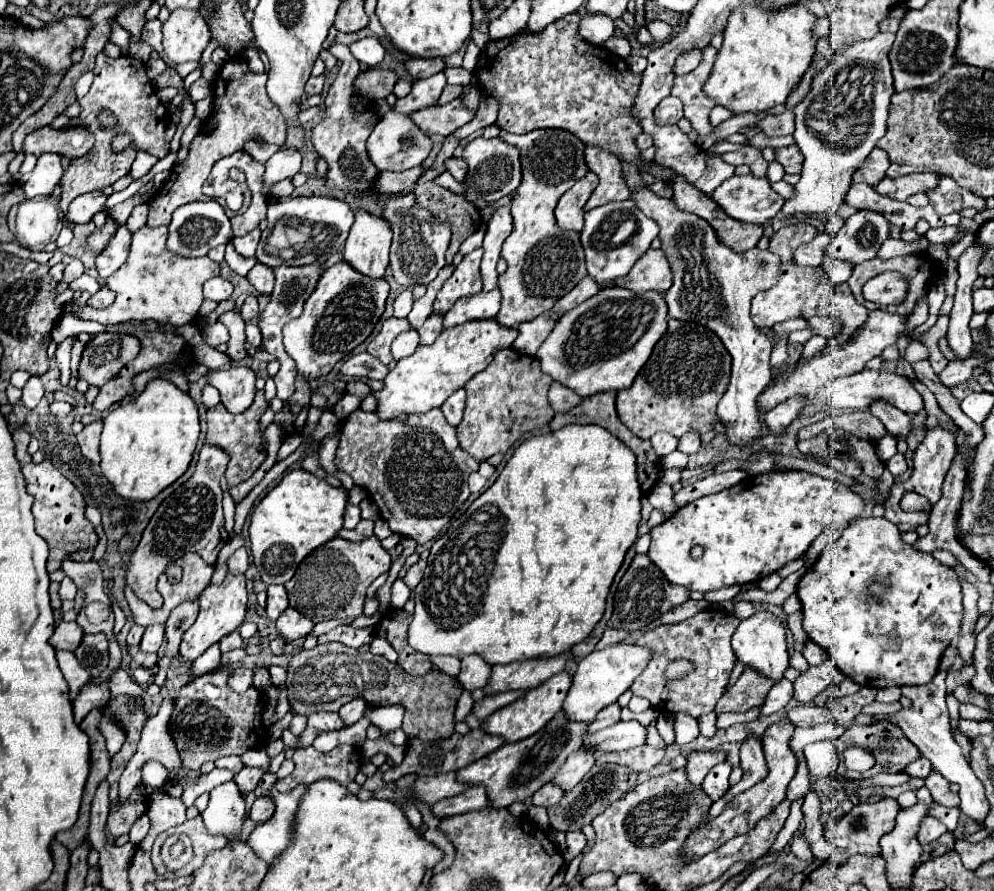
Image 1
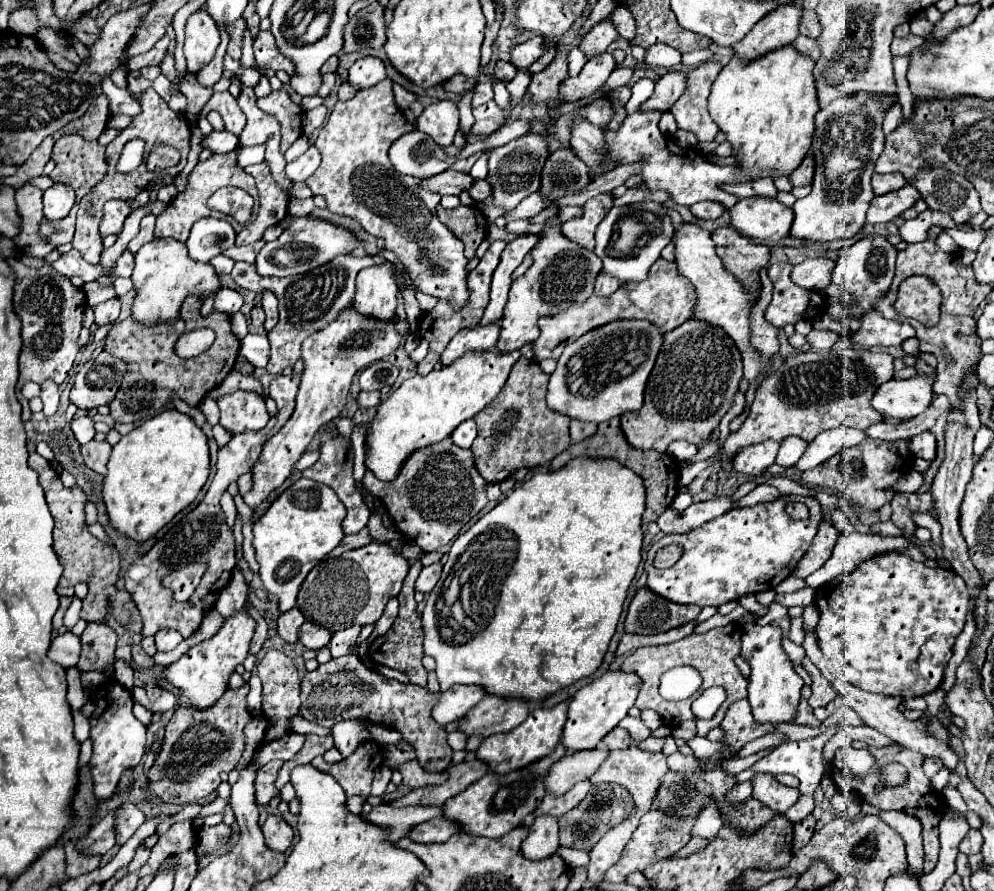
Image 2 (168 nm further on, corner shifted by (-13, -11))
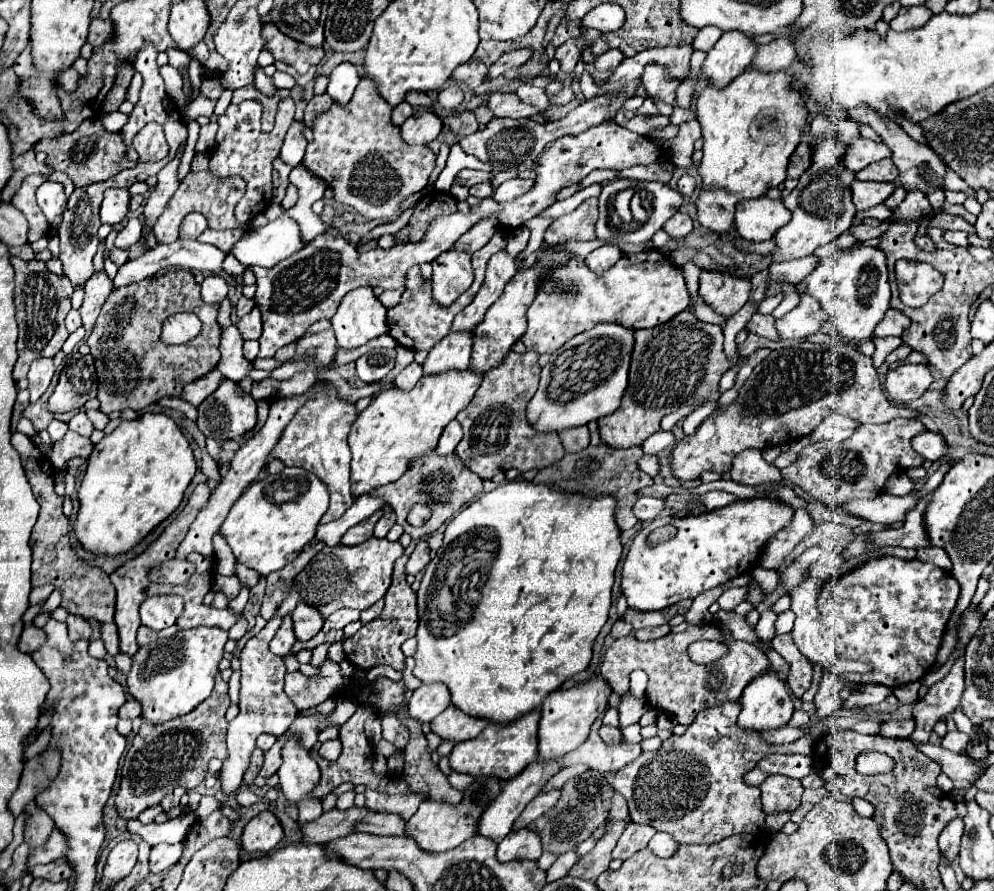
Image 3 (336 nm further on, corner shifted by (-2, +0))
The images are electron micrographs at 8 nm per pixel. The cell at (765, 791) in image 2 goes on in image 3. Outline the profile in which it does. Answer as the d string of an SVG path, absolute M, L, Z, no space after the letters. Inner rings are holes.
M769 775L761 785L761 799L765 815L795 811L801 803L801 781L783 775Z

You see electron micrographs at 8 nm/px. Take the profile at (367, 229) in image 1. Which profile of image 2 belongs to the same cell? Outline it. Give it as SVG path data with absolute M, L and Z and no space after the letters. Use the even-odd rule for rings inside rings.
M386 260L378 266L368 266L360 270L356 280L356 310L364 314L388 322L388 318L396 316L396 298L398 298L398 284L396 284L396 264Z

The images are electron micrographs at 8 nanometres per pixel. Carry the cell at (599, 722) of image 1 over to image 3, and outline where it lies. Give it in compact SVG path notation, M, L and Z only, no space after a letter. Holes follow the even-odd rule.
M603 725L601 731L599 731L599 735L601 735L601 739L603 739L605 743L621 743L621 741L623 741L621 731L615 729L615 727L607 727L607 725Z

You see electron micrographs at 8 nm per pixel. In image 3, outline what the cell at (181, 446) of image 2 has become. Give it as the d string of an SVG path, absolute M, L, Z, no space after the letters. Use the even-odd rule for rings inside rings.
M145 413L137 421L121 421L121 425L95 445L87 459L87 471L77 491L79 511L73 533L81 547L93 555L117 557L135 549L157 525L161 525L183 501L185 489L195 475L195 457L189 441L175 421L163 413Z

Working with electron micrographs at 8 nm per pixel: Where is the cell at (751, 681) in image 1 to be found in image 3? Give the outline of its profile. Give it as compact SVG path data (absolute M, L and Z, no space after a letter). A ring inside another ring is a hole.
M725 703L723 707L711 707L709 711L701 711L697 719L687 727L687 731L677 737L671 735L663 741L659 751L643 753L633 763L625 765L615 773L605 773L611 787L619 791L629 805L629 819L633 823L651 825L655 831L663 831L673 835L677 843L719 843L725 837L739 833L759 833L765 829L765 813L761 809L761 789L751 787L743 781L743 775L757 767L757 763L769 753L813 753L813 737L801 737L787 745L771 745L761 735L753 735L753 731L741 731L737 725L739 703Z

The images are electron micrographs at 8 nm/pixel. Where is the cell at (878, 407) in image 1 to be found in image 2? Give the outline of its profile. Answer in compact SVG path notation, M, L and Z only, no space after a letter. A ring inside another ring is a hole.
M922 432L914 438L908 440L908 448L914 456L918 458L924 458L924 460L934 460L936 456L936 440L934 440L934 434L932 432Z

